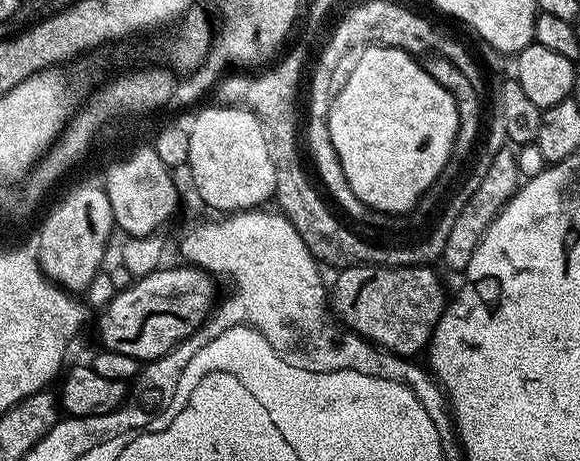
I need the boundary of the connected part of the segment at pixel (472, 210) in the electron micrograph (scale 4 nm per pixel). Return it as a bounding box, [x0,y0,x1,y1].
[441,146,523,270]

